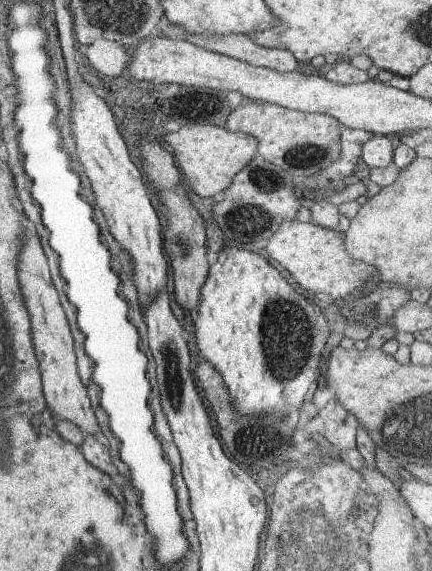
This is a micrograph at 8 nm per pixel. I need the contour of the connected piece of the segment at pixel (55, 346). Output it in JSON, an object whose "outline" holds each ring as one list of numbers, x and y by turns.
{"outline":[[31,233,31,237,29,235,25,237,25,243,21,249,21,261,19,261,19,281,21,281,21,291,25,295,27,311,31,315,33,341,35,341,35,351,41,367,43,393,45,393,47,405,53,411,53,415,73,421,84,433,94,435,101,429,93,412,87,388,79,375,73,334,59,299,60,294,57,295,57,288,47,267,47,257,35,233]]}

